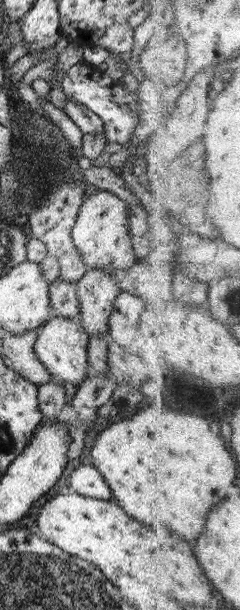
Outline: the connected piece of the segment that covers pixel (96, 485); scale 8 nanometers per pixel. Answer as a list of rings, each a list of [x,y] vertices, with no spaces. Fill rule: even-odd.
[[[79,465],[69,475],[69,489],[73,492],[93,499],[109,499],[109,487],[103,483],[103,478],[93,465]]]

